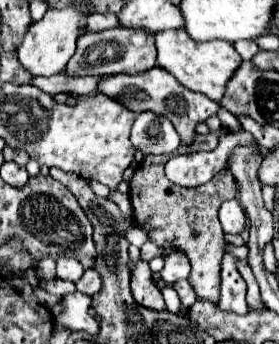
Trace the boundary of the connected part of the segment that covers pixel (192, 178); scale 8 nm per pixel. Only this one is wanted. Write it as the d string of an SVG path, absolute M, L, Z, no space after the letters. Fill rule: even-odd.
M224 130L220 136L220 144L212 152L198 152L198 154L180 154L172 156L166 164L166 176L178 186L200 186L206 184L214 174L228 168L230 152L238 144L256 144L252 134L240 130L230 132Z

